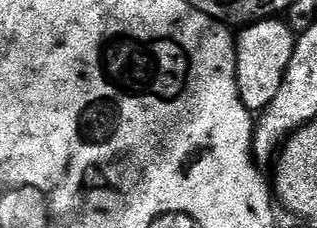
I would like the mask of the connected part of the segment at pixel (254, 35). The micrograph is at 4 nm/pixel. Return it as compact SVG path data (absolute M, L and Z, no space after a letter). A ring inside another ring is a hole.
M283 18L260 19L257 23L249 23L243 28L236 40L236 80L238 93L242 97L242 105L253 113L259 113L278 97L278 89L282 89L282 81L286 77L286 69L290 65L290 57L296 48L297 36Z

